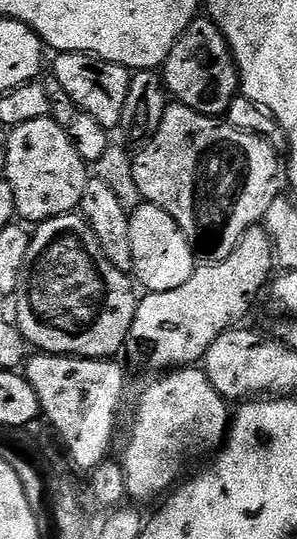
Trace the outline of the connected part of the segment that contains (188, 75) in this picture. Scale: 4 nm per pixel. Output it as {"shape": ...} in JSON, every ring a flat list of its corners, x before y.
{"shape":[[195,19,182,32,166,60,164,85,177,104,192,107,209,117,221,118,226,114,232,99,239,96,240,78,238,66,230,54,230,45,213,21]]}

